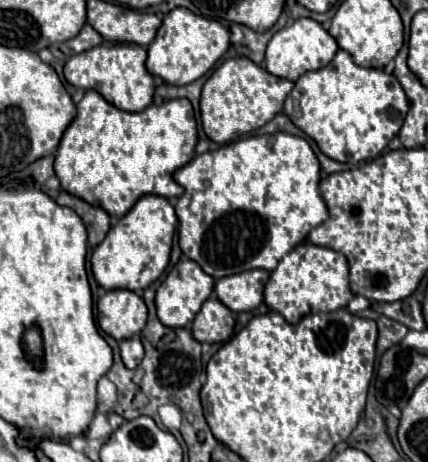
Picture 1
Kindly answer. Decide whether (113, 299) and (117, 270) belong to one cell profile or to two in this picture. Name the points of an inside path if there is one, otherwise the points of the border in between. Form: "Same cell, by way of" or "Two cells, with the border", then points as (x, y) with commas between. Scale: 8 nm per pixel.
Two cells, with the border (104, 291), (126, 289), (140, 293)

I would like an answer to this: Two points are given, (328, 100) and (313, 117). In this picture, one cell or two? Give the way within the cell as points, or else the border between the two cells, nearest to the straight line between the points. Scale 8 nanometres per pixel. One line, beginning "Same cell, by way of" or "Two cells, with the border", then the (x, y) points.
Same cell, by way of (320, 106)

